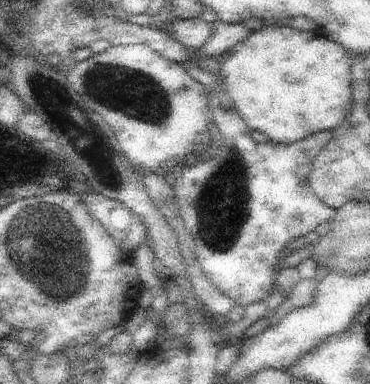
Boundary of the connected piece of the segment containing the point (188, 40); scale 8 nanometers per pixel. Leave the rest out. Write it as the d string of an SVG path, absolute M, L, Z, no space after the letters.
M202 16L184 19L172 17L170 22L171 36L193 52L197 52L213 32L213 24L204 20Z

